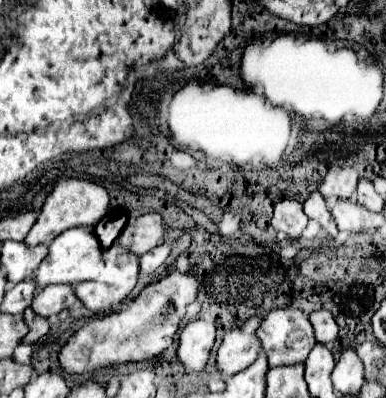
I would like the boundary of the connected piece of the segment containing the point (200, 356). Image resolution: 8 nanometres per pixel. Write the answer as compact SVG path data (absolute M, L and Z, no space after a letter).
M195 319L187 323L179 335L177 355L189 371L201 371L215 343L217 325L213 319Z

